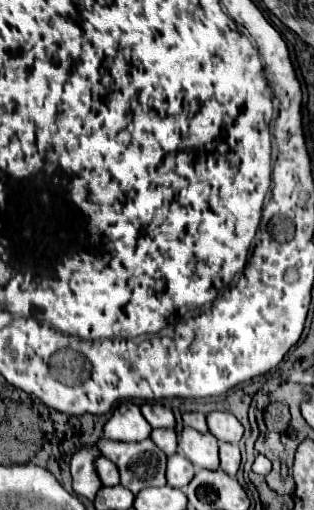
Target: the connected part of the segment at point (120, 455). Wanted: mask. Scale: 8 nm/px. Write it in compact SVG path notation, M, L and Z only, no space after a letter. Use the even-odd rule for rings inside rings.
M97 440L97 450L101 456L109 458L121 476L121 486L137 494L149 486L165 486L165 460L167 456L153 446L153 442L113 442Z

